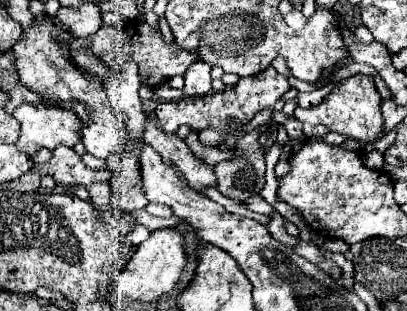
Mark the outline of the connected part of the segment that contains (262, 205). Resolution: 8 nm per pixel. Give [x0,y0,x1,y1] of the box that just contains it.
[245,194,275,216]

